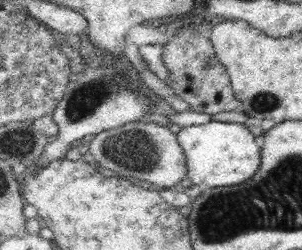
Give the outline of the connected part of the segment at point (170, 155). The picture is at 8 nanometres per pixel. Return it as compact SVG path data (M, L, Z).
M138 120L116 129L99 133L90 138L89 153L105 168L121 177L149 181L161 188L174 187L188 177L187 157L177 133L172 133L168 125Z

